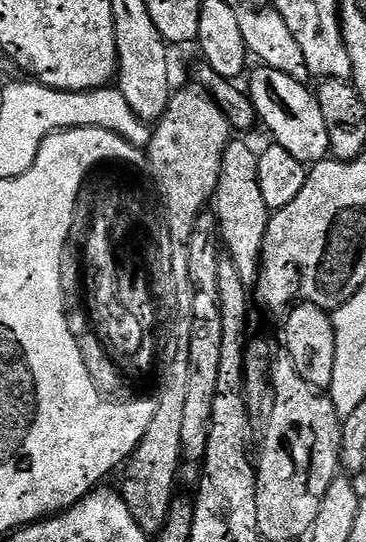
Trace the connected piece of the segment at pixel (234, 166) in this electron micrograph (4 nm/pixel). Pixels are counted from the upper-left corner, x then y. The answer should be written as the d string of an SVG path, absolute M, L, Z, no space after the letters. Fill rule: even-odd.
M233 139L222 155L222 171L213 198L213 211L219 220L219 236L226 256L233 259L237 275L251 287L259 279L259 260L263 257L265 231L271 210L266 207L257 182L257 153L245 142Z

